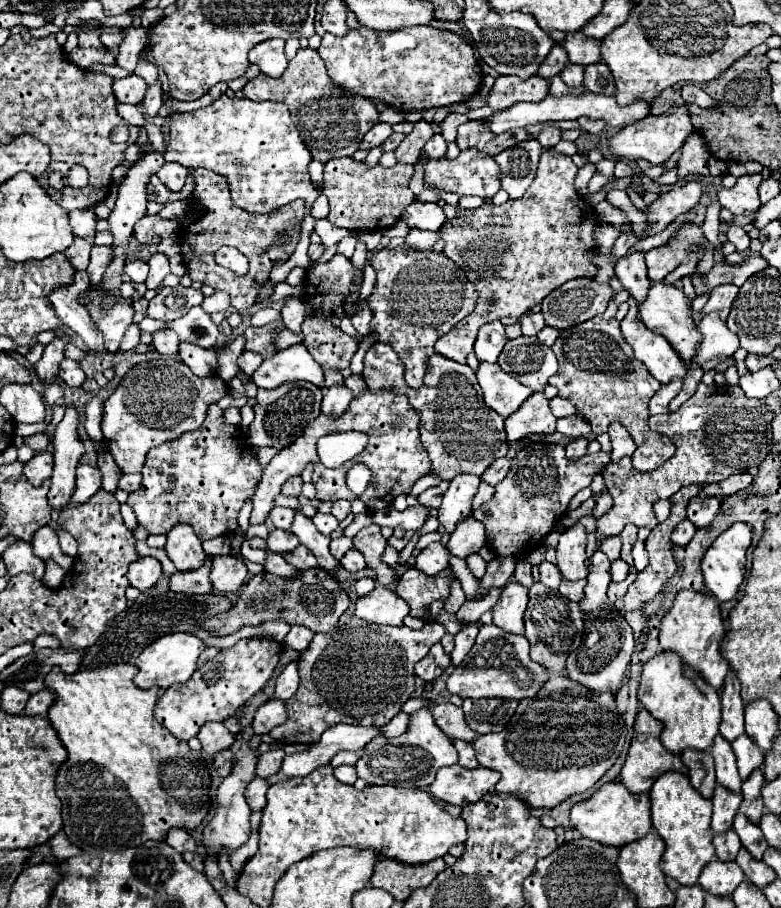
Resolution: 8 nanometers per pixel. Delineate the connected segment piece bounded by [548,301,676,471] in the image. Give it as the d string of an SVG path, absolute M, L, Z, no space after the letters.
M614 301L600 317L560 331L552 351L558 357L560 369L548 383L558 389L558 397L572 401L576 415L592 425L594 435L604 433L612 421L622 423L636 443L632 463L638 471L652 471L674 455L674 443L648 427L648 401L662 385L644 369L644 363L634 361L632 349L620 335Z

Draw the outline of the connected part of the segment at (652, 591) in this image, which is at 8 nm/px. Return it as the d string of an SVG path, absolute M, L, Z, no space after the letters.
M688 485L688 487L676 491L676 493L670 497L670 501L672 501L670 517L668 517L664 523L656 525L656 527L650 531L650 535L648 535L648 539L646 539L646 543L644 543L644 545L646 545L646 551L648 551L648 557L650 557L650 563L648 563L646 569L638 571L634 583L628 587L626 595L622 597L624 605L620 607L620 615L628 613L628 611L634 611L634 609L642 607L644 603L652 601L652 599L660 593L660 589L664 587L664 583L666 583L668 579L672 579L672 577L678 573L678 563L676 563L676 559L674 559L674 555L672 555L672 541L670 541L670 535L672 535L672 531L676 529L676 525L686 519L688 501L690 501L692 497L696 497L700 491L702 491L702 485Z

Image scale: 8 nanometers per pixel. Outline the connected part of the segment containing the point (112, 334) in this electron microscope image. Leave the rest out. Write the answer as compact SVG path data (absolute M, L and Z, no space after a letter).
M88 291L80 297L80 303L82 303L82 299L90 299L86 309L92 315L92 321L96 323L96 327L104 333L104 347L110 353L116 353L120 349L124 331L132 325L134 309L130 307L130 301L120 297L120 301L116 301L116 305L108 313L100 313L100 293Z

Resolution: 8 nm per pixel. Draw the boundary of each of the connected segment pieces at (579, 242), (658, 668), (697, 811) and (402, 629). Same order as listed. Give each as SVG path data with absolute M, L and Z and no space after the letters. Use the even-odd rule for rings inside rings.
M544 151L540 157L538 173L522 199L508 199L504 205L494 205L488 201L478 209L456 207L458 217L448 219L442 225L440 235L446 243L444 255L466 273L468 281L478 293L478 299L474 311L436 341L434 349L438 353L458 363L466 363L468 353L474 351L476 333L484 323L502 317L522 317L532 305L540 303L550 291L564 285L566 281L576 277L596 277L598 267L588 259L588 253L596 249L594 227L598 225L598 219L594 211L586 205L582 195L578 195L578 191L574 189L576 173L578 167L574 165L572 157L554 151Z
M656 653L642 671L638 701L646 707L646 711L662 721L662 745L670 753L682 753L684 749L706 751L712 747L714 737L718 735L720 725L720 697L718 691L712 689L698 673L682 665L682 661L674 653Z
M668 771L656 779L650 791L652 801L652 827L664 839L666 851L662 855L662 871L676 879L680 885L696 885L702 869L714 859L710 815L712 803L696 793L686 775Z
M348 617L338 629L314 635L308 649L300 655L298 671L300 671L300 687L286 701L288 719L286 723L274 727L268 735L278 743L312 743L324 729L336 723L356 723L356 725L386 725L408 701L414 691L414 665L428 649L442 639L446 627L440 623L426 623L420 631L408 629L406 625L388 627L376 625L370 621L360 621L356 617Z

